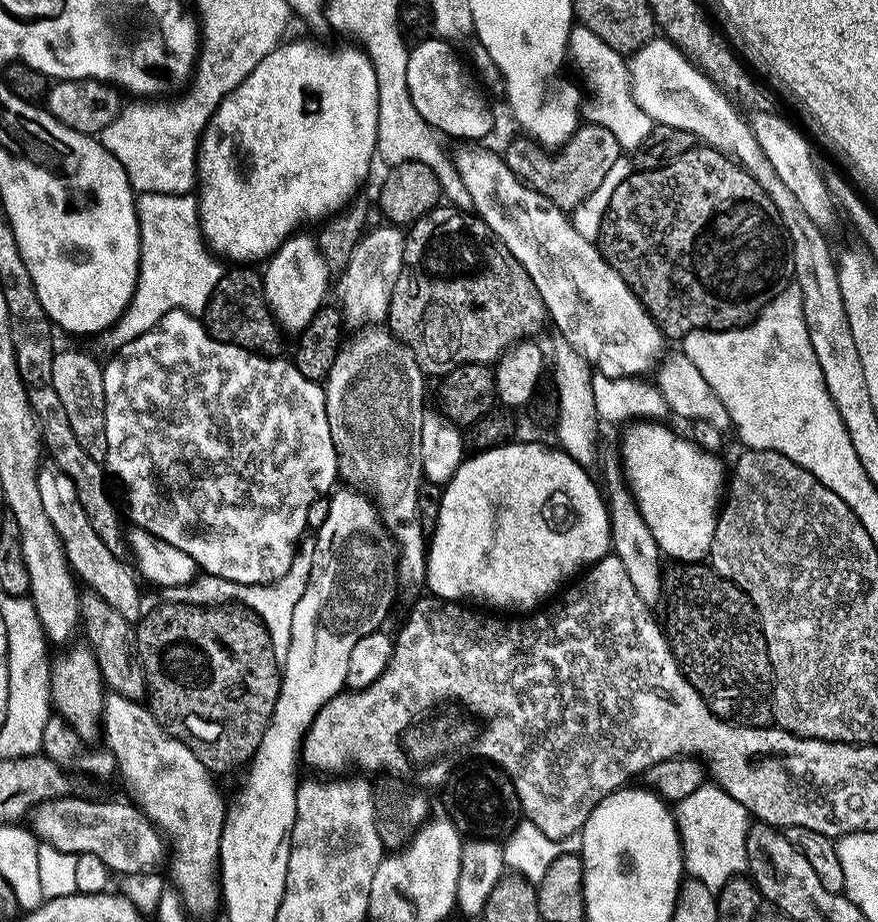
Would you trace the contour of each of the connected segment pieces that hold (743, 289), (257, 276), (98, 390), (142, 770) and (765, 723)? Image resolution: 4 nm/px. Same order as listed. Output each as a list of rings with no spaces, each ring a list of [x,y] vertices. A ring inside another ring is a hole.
[[[696,146],[691,152],[673,159],[667,166],[651,170],[637,171],[637,176],[621,179],[620,185],[614,190],[613,200],[605,214],[602,231],[598,236],[598,247],[606,262],[630,286],[630,290],[640,292],[644,297],[642,306],[654,318],[665,337],[683,338],[695,332],[736,332],[753,324],[769,304],[780,295],[785,287],[784,271],[790,268],[790,241],[784,230],[784,223],[780,212],[776,209],[776,201],[770,195],[769,189],[764,187],[740,166],[722,153],[707,146]]]
[[[240,266],[237,272],[229,271],[216,291],[215,298],[208,303],[206,322],[217,339],[228,344],[237,344],[249,352],[258,352],[263,356],[279,357],[284,348],[280,341],[282,330],[276,322],[268,299],[264,293],[264,277],[252,266]]]
[[[84,352],[55,353],[55,360],[50,369],[52,388],[64,407],[64,416],[68,419],[70,435],[78,438],[82,450],[90,454],[90,458],[101,462],[108,459],[108,443],[106,442],[106,386],[104,385],[104,369],[101,361],[87,356]]]
[[[109,695],[102,728],[106,738],[108,734],[107,751],[116,760],[119,775],[128,779],[141,813],[165,833],[172,832],[177,854],[188,863],[184,872],[175,874],[174,884],[184,884],[188,898],[196,898],[196,888],[208,888],[212,884],[212,876],[208,876],[212,864],[221,864],[226,800],[220,797],[212,781],[213,773],[181,740],[175,740],[143,703]]]
[[[673,563],[664,570],[664,598],[668,608],[666,635],[672,652],[685,678],[698,690],[698,694],[710,706],[710,710],[720,720],[742,728],[767,728],[773,723],[774,677],[770,650],[766,642],[764,624],[760,621],[754,602],[745,592],[722,578],[707,563]]]

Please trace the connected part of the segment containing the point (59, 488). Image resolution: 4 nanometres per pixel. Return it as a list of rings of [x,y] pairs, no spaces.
[[[45,463],[38,476],[38,494],[42,494],[42,506],[46,506],[46,514],[49,515],[54,530],[64,544],[64,553],[68,556],[69,567],[75,573],[84,575],[91,591],[106,598],[106,602],[110,602],[110,606],[114,606],[114,610],[118,610],[122,618],[133,622],[139,621],[142,616],[141,581],[137,573],[131,567],[128,569],[124,565],[125,561],[113,554],[110,546],[102,542],[102,538],[98,538],[94,526],[90,526],[90,518],[86,518],[86,510],[82,510],[82,502],[78,502],[78,490],[72,479],[56,463]]]

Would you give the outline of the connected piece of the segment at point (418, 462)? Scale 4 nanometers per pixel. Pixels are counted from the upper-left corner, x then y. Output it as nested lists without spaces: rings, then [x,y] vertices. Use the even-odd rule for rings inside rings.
[[[368,328],[343,345],[340,357],[334,362],[332,373],[326,381],[328,413],[336,447],[341,450],[357,448],[356,464],[362,475],[372,479],[383,522],[400,553],[398,575],[401,581],[405,585],[423,585],[428,579],[428,544],[426,532],[424,536],[424,528],[420,525],[420,487],[426,484],[422,462],[422,426],[426,415],[424,403],[428,400],[428,384],[420,369],[423,368],[421,361],[395,332],[384,328]]]

